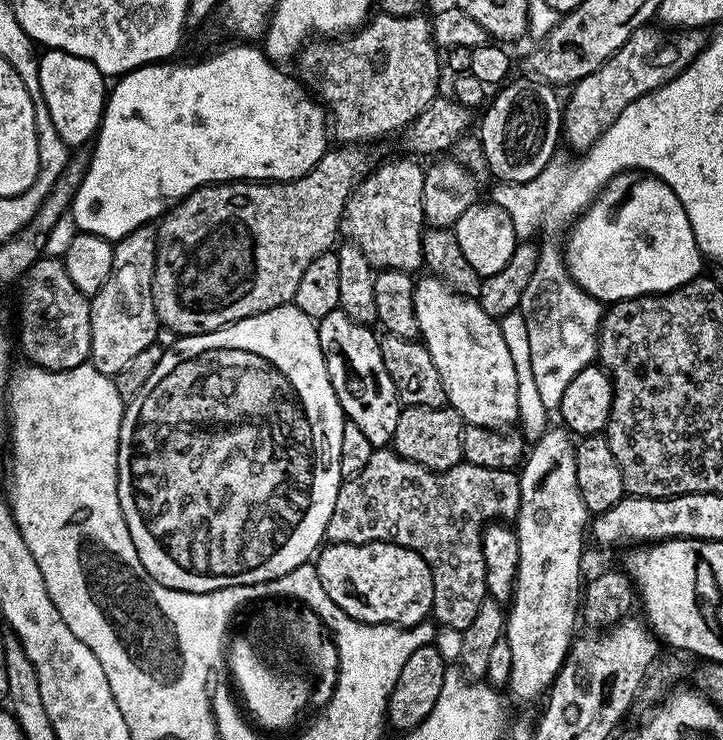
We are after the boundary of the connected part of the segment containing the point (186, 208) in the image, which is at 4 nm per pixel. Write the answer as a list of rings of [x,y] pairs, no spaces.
[[[359,143],[336,147],[340,148],[334,149],[335,147],[333,147],[331,150],[325,151],[324,156],[316,165],[306,175],[300,176],[296,180],[209,184],[207,188],[195,188],[175,208],[164,213],[156,228],[156,266],[154,268],[154,310],[161,325],[170,327],[179,337],[197,336],[224,328],[227,324],[233,324],[242,318],[257,316],[266,310],[274,310],[278,306],[295,301],[298,282],[302,282],[302,274],[305,273],[306,266],[310,266],[310,262],[314,262],[314,258],[318,258],[323,252],[329,251],[337,243],[336,232],[338,236],[342,228],[346,202],[352,197],[353,188],[362,183],[374,168],[371,154],[364,149],[367,147],[361,146]]]

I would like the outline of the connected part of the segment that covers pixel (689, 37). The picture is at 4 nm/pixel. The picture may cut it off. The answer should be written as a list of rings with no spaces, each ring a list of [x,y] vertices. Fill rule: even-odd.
[[[645,26],[632,32],[630,38],[605,64],[598,66],[594,74],[586,74],[586,78],[582,78],[571,89],[572,97],[566,100],[562,108],[562,136],[566,144],[568,140],[570,147],[577,148],[577,153],[587,152],[594,142],[598,142],[598,138],[602,138],[605,130],[616,121],[618,114],[622,114],[622,110],[626,110],[626,106],[630,106],[630,102],[642,98],[647,92],[653,92],[655,88],[661,88],[663,84],[669,84],[700,55],[706,43],[705,33],[700,30],[680,30],[669,35],[672,36],[669,40],[663,40],[660,37],[661,29],[652,27]]]

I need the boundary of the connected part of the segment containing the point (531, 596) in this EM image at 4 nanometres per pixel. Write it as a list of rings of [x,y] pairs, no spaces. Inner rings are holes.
[[[549,427],[548,431],[542,434],[542,438],[527,449],[518,475],[522,502],[514,521],[518,538],[516,589],[506,612],[506,639],[512,659],[507,687],[512,688],[513,694],[520,700],[539,701],[555,682],[577,631],[575,628],[582,599],[580,559],[584,556],[584,536],[586,540],[590,513],[582,502],[582,494],[578,494],[576,446],[573,437],[563,427]]]

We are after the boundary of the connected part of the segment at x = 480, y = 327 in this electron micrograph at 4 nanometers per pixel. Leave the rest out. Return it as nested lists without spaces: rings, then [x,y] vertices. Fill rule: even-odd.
[[[428,274],[425,275],[425,280],[422,278],[416,280],[416,294],[414,296],[414,304],[416,306],[416,317],[418,318],[418,326],[420,327],[419,339],[423,342],[426,347],[430,350],[430,358],[434,358],[434,366],[438,366],[438,374],[442,374],[442,386],[446,386],[446,398],[448,399],[448,404],[454,410],[458,410],[458,414],[464,419],[468,424],[477,424],[483,428],[498,428],[501,430],[507,429],[509,426],[515,425],[518,420],[518,377],[514,374],[514,358],[510,358],[510,349],[506,347],[506,338],[502,338],[502,330],[500,329],[499,323],[490,314],[486,314],[486,310],[482,310],[479,299],[470,296],[460,296],[452,288],[449,288],[447,284],[442,280],[437,280],[435,276]]]

